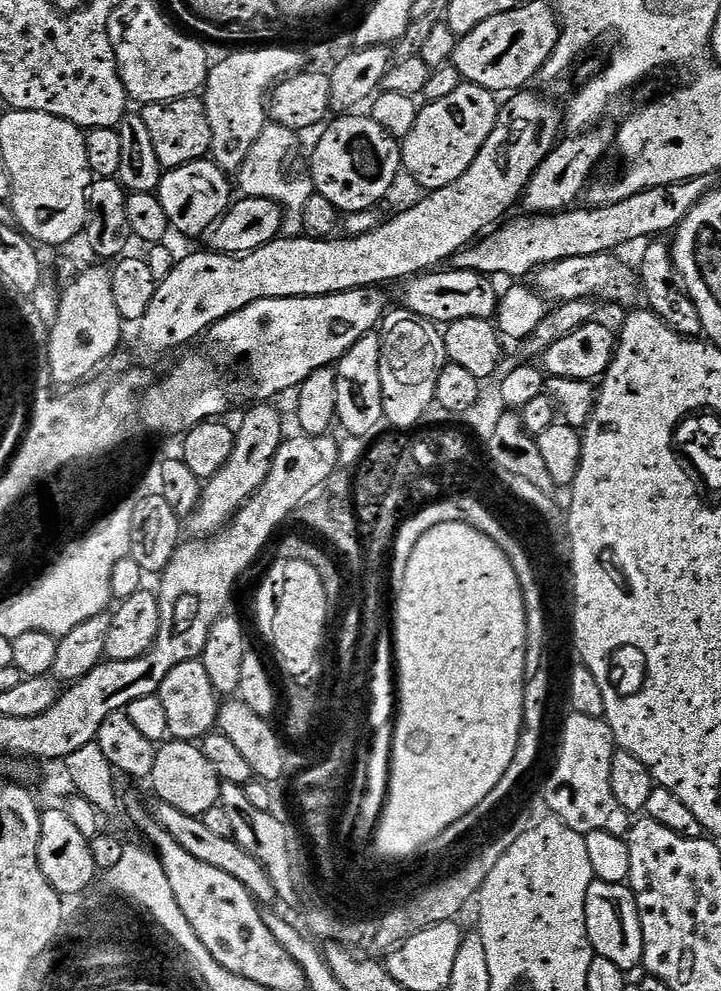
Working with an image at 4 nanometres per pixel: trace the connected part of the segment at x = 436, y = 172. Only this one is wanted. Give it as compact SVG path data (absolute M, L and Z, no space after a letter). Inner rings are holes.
M462 82L458 86L458 90L454 90L454 94L446 94L446 98L427 101L417 111L413 129L402 140L403 171L412 175L425 190L445 188L458 182L458 178L462 178L462 174L466 174L466 170L470 170L474 158L478 158L482 146L486 146L486 138L490 138L490 134L496 128L498 115L496 100L497 97L493 93L487 92L482 86Z

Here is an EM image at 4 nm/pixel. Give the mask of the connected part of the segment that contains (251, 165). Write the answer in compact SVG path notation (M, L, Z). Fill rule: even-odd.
M275 122L267 123L254 146L250 148L246 161L240 167L236 176L237 187L246 198L260 197L267 200L277 201L285 209L285 220L283 233L290 238L299 237L304 230L304 210L305 206L315 194L315 188L309 177L298 178L296 180L286 180L282 173L284 162L291 152L298 146L299 133L292 128L283 127Z

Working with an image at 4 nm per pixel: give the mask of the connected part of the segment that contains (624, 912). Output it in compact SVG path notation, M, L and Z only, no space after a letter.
M593 879L586 894L586 930L592 943L593 953L602 958L610 958L625 974L632 974L644 963L644 935L640 911L636 905L636 895L627 883L615 884Z

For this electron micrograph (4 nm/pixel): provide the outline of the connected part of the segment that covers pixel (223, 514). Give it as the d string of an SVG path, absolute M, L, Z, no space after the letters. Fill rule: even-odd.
M252 406L244 416L240 428L235 429L236 445L222 470L214 474L211 480L203 485L200 502L195 512L187 517L186 528L196 536L211 538L221 531L240 511L242 505L256 493L266 482L266 474L274 464L274 454L280 448L284 428L280 425L280 416L272 406Z

